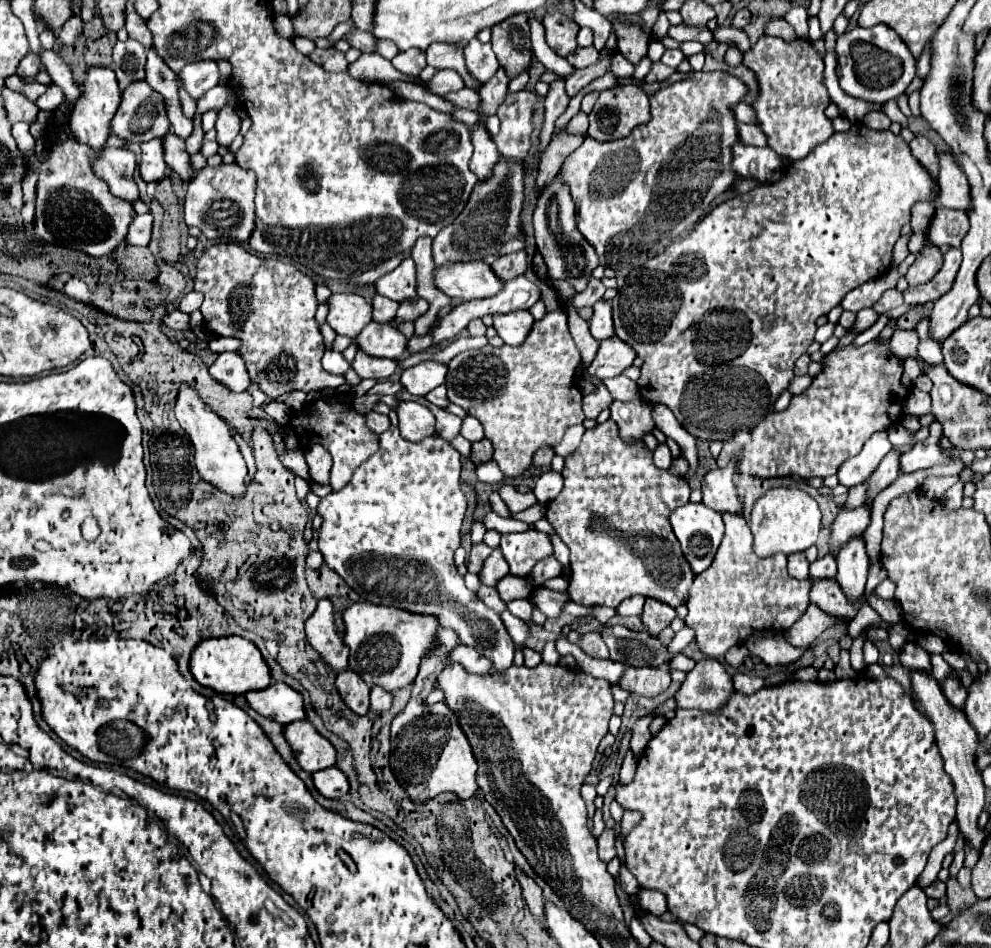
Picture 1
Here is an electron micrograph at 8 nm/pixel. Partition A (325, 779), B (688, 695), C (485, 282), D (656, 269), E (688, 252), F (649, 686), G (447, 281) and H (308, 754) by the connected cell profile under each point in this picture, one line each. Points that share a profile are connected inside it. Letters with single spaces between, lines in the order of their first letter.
A
B
C G
D E
F
H

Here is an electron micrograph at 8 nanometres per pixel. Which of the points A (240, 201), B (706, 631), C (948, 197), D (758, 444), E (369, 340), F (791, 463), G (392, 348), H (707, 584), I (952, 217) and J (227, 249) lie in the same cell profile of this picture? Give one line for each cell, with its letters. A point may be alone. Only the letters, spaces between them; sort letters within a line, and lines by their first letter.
A
B H
C
D F
E G
I
J

